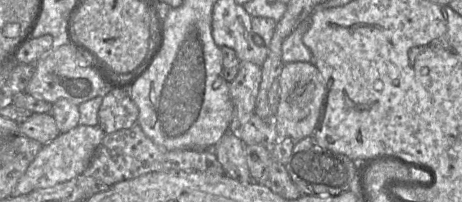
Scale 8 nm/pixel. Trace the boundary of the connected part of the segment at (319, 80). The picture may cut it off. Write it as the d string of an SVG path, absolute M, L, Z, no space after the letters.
M311 62L284 64L279 78L279 104L274 115L274 126L280 138L290 137L295 142L313 136L325 95L324 79Z

